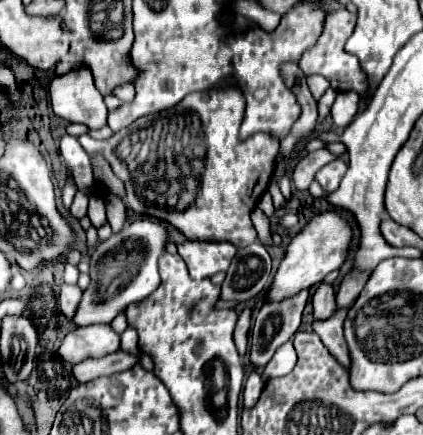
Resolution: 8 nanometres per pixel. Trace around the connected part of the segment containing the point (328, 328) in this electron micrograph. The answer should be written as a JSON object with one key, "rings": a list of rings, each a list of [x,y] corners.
{"rings":[[[337,307],[333,319],[313,319],[311,327],[321,337],[321,341],[325,343],[325,347],[329,347],[329,351],[337,357],[337,361],[349,369],[347,343],[345,343],[345,337],[343,337],[345,315],[347,315],[347,309]]]}

